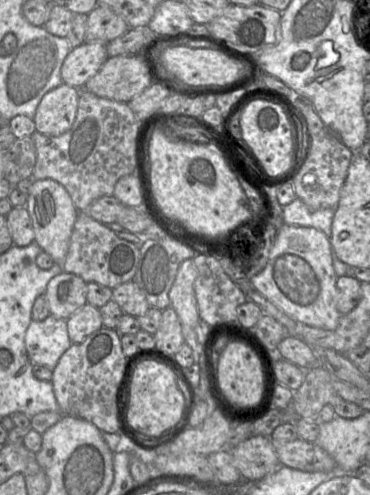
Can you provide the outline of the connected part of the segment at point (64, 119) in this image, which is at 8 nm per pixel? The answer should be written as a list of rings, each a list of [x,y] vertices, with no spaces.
[[[62,83],[47,92],[36,109],[33,121],[36,131],[47,136],[60,136],[73,125],[80,89]]]

